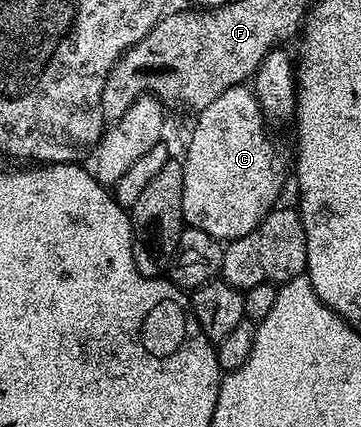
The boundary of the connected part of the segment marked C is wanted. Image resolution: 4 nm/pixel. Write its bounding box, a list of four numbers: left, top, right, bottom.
[182,85,288,240]

